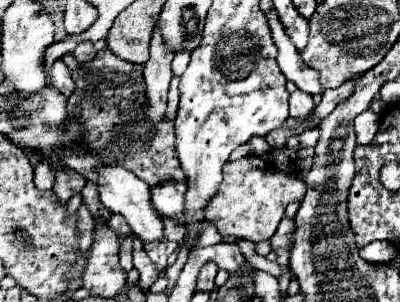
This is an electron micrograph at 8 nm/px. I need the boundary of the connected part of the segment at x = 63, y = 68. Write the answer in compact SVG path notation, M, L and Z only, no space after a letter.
M62 58L54 60L48 72L50 72L50 82L52 82L52 86L54 86L58 92L62 92L64 96L70 96L72 90L74 90L74 82L72 82L70 70L68 70L68 66L64 64L64 60L62 60Z

